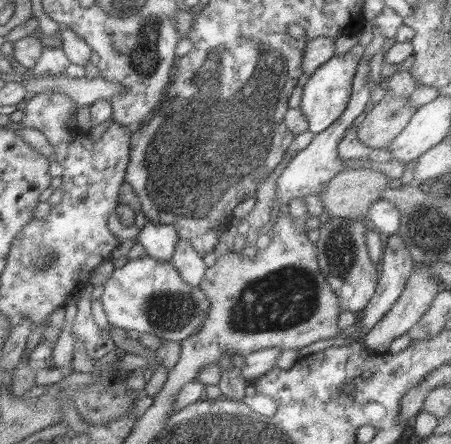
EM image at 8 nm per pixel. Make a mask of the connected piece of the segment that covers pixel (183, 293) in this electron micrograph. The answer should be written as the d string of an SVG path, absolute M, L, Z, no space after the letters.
M147 255L128 259L122 267L114 269L106 276L103 287L99 299L107 323L125 331L133 329L139 335L150 333L169 341L180 342L194 333L209 307L203 290L181 278L171 261L161 261Z

